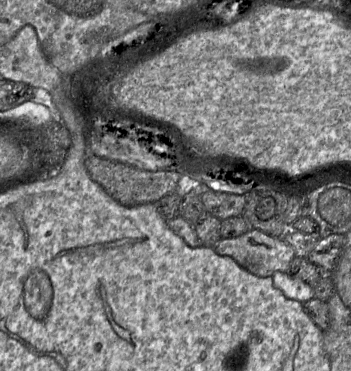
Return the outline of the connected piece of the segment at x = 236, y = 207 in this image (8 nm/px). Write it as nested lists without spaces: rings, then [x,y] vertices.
[[[201,183],[200,197],[205,211],[220,220],[241,216],[246,204],[246,196],[244,194],[217,192]]]

